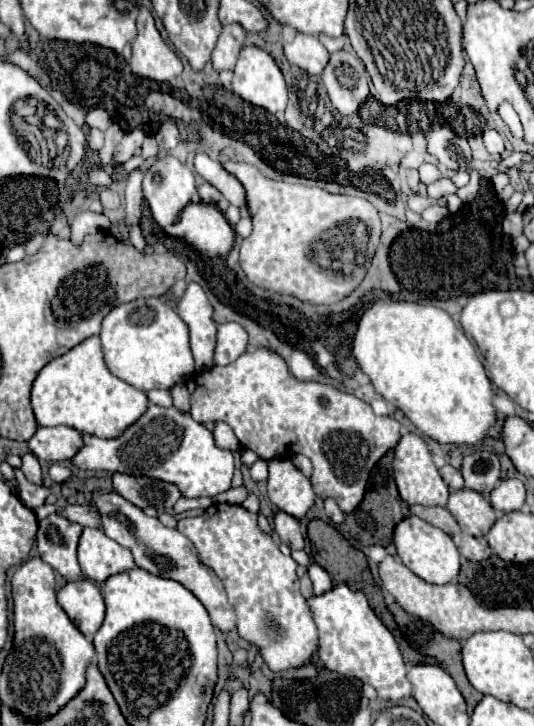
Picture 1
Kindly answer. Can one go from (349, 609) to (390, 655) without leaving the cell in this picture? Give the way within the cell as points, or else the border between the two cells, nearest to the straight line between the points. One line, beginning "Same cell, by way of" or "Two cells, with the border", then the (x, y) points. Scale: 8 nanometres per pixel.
Same cell, by way of (368, 634)

